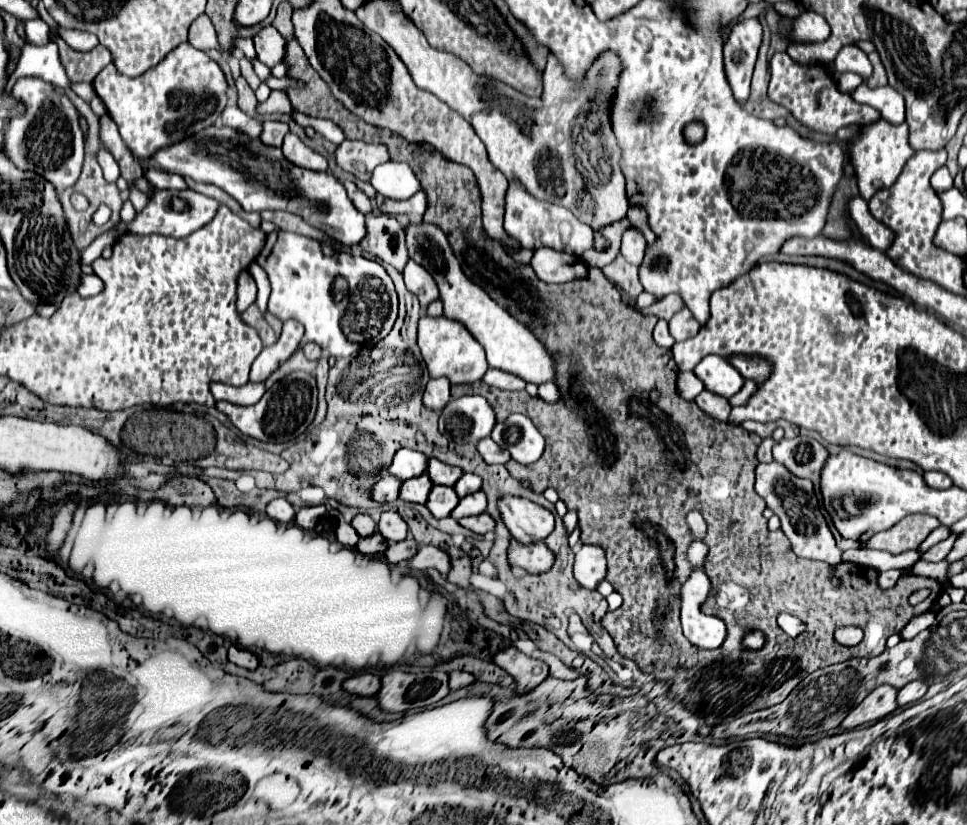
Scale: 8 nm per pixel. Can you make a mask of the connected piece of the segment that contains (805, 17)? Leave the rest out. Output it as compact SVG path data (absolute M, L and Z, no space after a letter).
M803 11L797 19L793 19L789 29L789 39L795 43L819 43L831 35L829 23L825 17L810 11Z

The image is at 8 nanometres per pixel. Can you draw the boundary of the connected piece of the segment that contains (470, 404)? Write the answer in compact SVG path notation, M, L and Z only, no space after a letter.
M465 395L451 399L439 417L439 433L455 443L477 443L491 435L495 413L485 397Z

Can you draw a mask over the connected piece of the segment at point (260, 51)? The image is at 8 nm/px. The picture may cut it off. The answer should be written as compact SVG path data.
M271 25L263 27L257 35L253 35L253 43L255 43L255 49L257 49L257 57L269 69L273 69L279 63L279 51L285 51L285 49L281 49L285 39Z

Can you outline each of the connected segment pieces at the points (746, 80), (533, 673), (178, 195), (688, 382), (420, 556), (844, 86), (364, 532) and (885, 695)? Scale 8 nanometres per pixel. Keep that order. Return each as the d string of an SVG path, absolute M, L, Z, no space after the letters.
M757 17L737 21L725 43L725 75L737 103L749 99L749 85L757 53L763 39L763 27Z
M509 645L493 655L493 663L505 669L517 681L517 693L527 693L537 687L549 675L549 667L543 661L523 655L515 645Z
M163 189L163 191L155 191L153 197L149 199L149 203L145 205L145 209L141 213L135 215L133 221L125 223L119 221L113 229L117 231L117 235L165 235L165 237L187 237L189 233L201 229L201 225L209 223L209 217L213 217L213 213L217 211L217 201L211 197L205 197L197 191L177 191L177 189Z
M683 371L679 373L679 395L687 401L693 401L701 391L703 391L703 383L699 381L699 377L693 371Z
M419 545L417 555L407 561L407 567L409 567L409 569L415 569L415 571L437 569L441 575L447 575L451 563L449 563L449 555L447 555L445 551L441 551L439 547Z
M835 73L833 79L837 81L837 87L845 93L851 93L857 85L863 83L863 77L857 75L857 73Z
M355 515L351 525L355 527L355 531L359 533L359 537L369 537L375 533L375 521L369 515Z
M883 685L881 689L875 689L869 699L865 699L861 705L857 705L847 717L845 721L841 723L841 727L845 731L849 729L855 729L855 727L861 727L861 725L867 725L867 723L875 723L887 715L891 715L895 709L897 709L897 691Z

